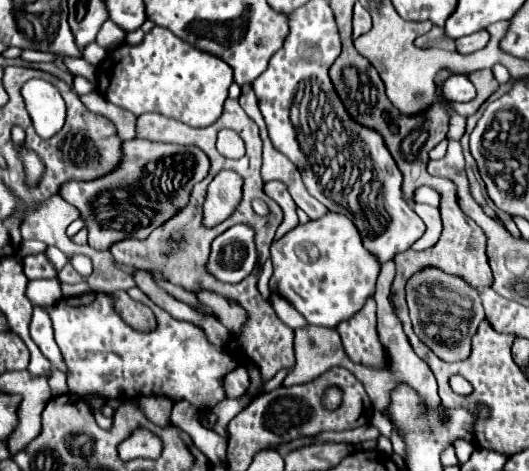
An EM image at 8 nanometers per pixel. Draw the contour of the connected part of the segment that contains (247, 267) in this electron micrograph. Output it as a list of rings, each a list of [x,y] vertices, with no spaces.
[[[234,225],[212,243],[206,271],[222,283],[240,283],[256,267],[254,231],[248,225]]]

